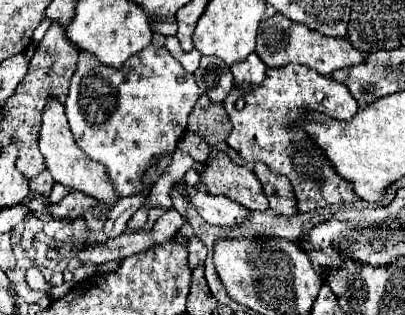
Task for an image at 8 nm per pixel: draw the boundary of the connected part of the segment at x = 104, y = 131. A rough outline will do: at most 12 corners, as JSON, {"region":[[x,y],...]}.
{"region":[[164,46],[122,70],[80,52],[76,144],[120,196],[176,150],[200,94]]}

